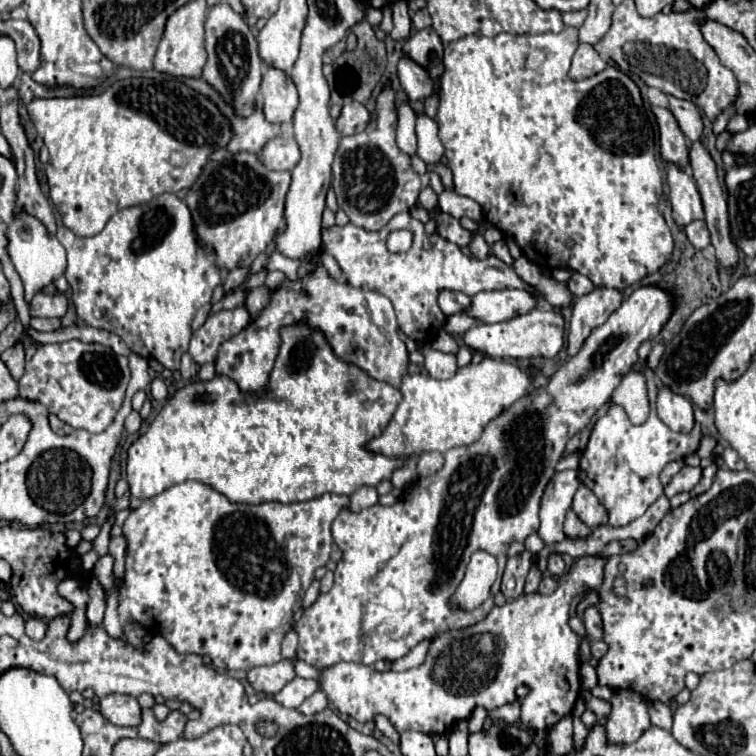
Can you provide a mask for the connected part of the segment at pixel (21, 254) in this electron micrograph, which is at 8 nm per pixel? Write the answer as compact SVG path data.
M24 211L16 213L16 219L8 229L8 255L24 283L24 297L27 303L66 271L66 249L62 247L58 237L48 233L48 229L36 217L26 215Z

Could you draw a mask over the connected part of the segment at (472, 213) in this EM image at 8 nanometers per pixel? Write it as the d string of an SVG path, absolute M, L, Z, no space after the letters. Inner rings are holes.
M446 189L440 197L438 197L438 205L442 213L452 215L454 219L462 219L462 217L470 217L474 221L482 221L482 209L480 205L476 205L476 201L458 195L456 191Z

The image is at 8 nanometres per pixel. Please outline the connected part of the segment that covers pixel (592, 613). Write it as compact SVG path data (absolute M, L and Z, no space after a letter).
M590 607L586 613L583 613L582 620L588 637L594 641L600 641L602 639L602 619L598 608Z

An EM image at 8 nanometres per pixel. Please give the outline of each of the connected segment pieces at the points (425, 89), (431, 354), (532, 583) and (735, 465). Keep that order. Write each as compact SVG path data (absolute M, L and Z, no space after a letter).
M410 57L400 59L398 77L400 77L400 85L408 93L410 101L426 99L434 91L434 87L432 87L434 81L432 81L432 77L428 77L428 71L420 69L420 65L416 65Z
M430 345L422 347L422 353L426 357L424 367L430 373L430 377L434 377L434 379L448 379L448 377L454 377L456 375L456 369L458 369L456 355L436 351Z
M532 567L530 575L528 575L528 579L526 579L524 593L536 593L536 591L538 591L538 585L540 585L540 577L542 577L540 569L538 569L538 567Z
M726 447L726 449L724 449L722 459L724 459L726 467L728 467L728 469L732 469L732 471L742 471L742 469L746 467L746 463L740 459L740 455L738 455L732 447Z

